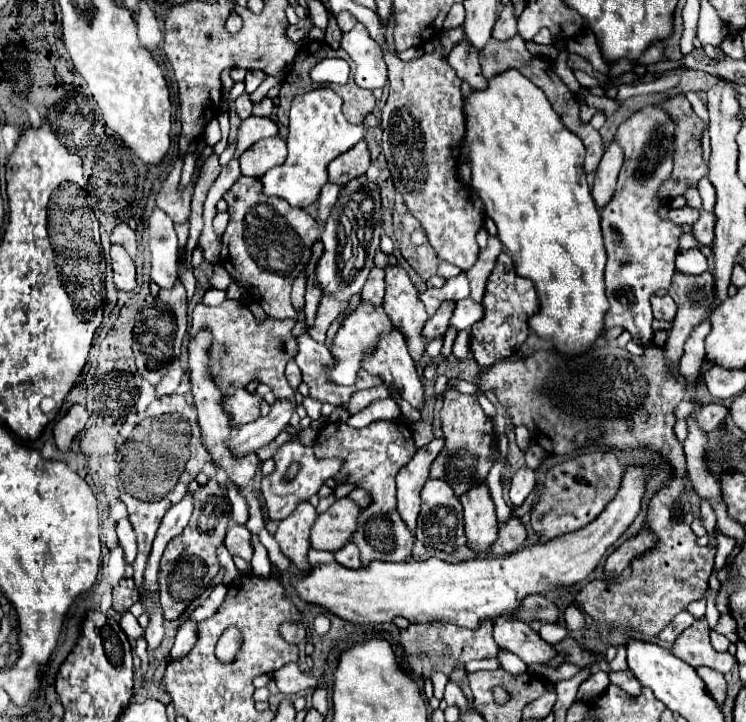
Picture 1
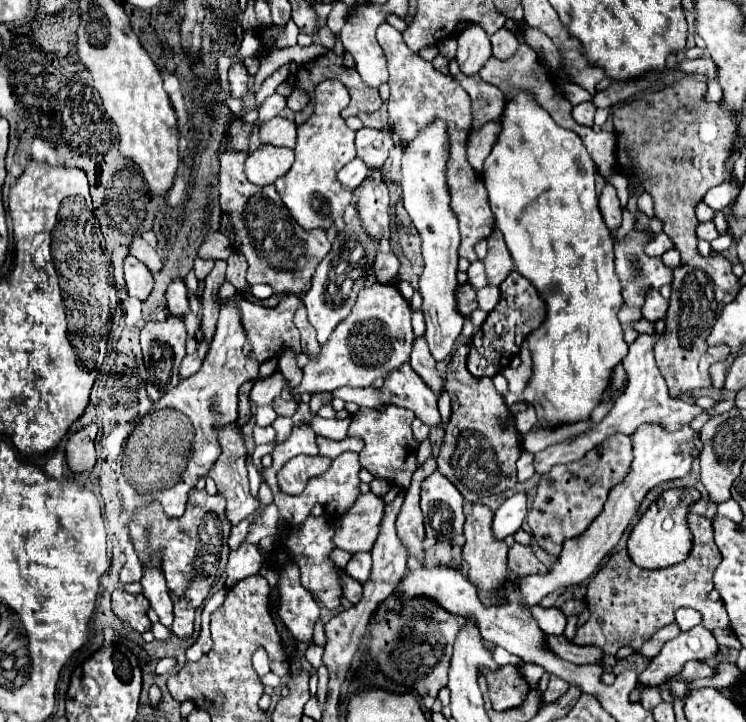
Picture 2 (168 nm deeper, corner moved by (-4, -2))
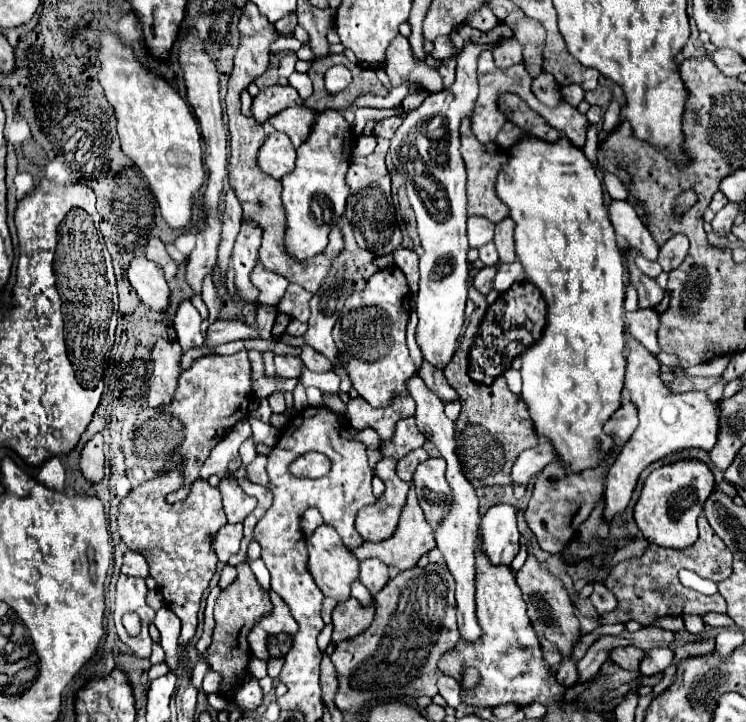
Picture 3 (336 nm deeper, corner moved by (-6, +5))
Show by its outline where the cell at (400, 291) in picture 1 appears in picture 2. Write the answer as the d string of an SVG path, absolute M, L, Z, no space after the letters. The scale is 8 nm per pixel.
M420 337L414 341L412 347L412 359L410 359L410 367L422 377L422 381L426 381L426 385L430 385L430 389L438 395L444 391L444 381L436 369L436 361L434 357L430 357L426 339Z

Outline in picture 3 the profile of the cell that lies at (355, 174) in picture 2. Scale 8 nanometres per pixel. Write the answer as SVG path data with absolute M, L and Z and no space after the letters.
M360 136L352 148L354 156L368 156L376 148L376 138L374 136Z

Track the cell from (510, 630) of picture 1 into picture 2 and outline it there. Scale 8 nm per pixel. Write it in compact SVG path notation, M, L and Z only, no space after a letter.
M558 635L558 637L546 637L546 645L562 659L582 665L582 663L596 663L600 665L604 659L602 649L598 647L586 647L586 645L576 645L574 641L568 641L566 635Z

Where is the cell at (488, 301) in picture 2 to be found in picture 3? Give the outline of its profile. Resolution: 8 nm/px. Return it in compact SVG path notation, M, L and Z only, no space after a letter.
M512 262L508 266L498 266L498 272L494 276L494 290L496 292L506 292L514 282L524 280L524 270L520 262Z

